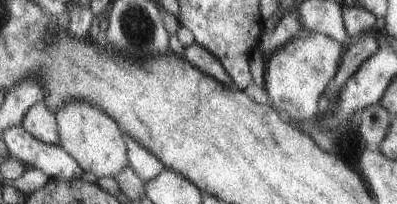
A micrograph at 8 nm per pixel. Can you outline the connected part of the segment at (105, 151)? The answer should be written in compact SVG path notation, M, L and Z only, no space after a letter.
M70 99L55 112L60 123L60 146L69 151L85 169L88 177L118 177L132 165L123 126L96 103L86 99Z

